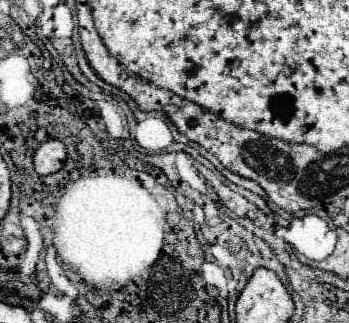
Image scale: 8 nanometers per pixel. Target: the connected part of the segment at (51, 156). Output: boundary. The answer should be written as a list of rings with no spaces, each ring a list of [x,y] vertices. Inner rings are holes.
[[[57,139],[53,141],[45,141],[39,145],[39,149],[35,151],[33,155],[33,165],[35,165],[35,171],[39,175],[51,175],[55,171],[61,169],[63,161],[65,161],[65,145]]]

